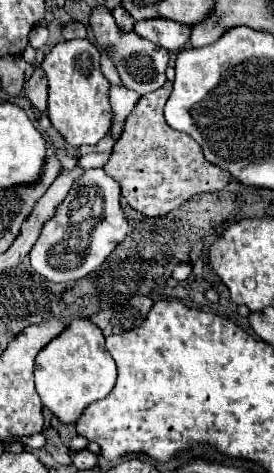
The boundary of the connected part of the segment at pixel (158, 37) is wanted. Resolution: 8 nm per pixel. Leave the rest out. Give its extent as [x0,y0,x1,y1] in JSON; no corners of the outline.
[133,18,191,52]

